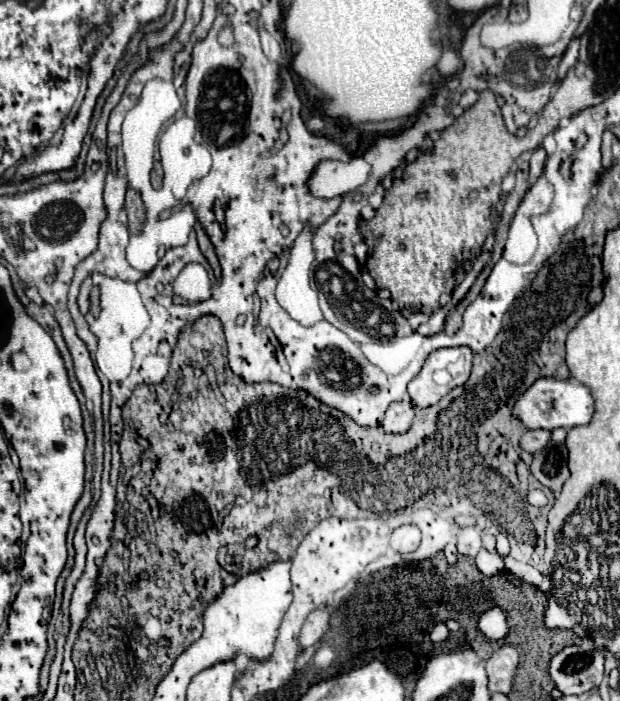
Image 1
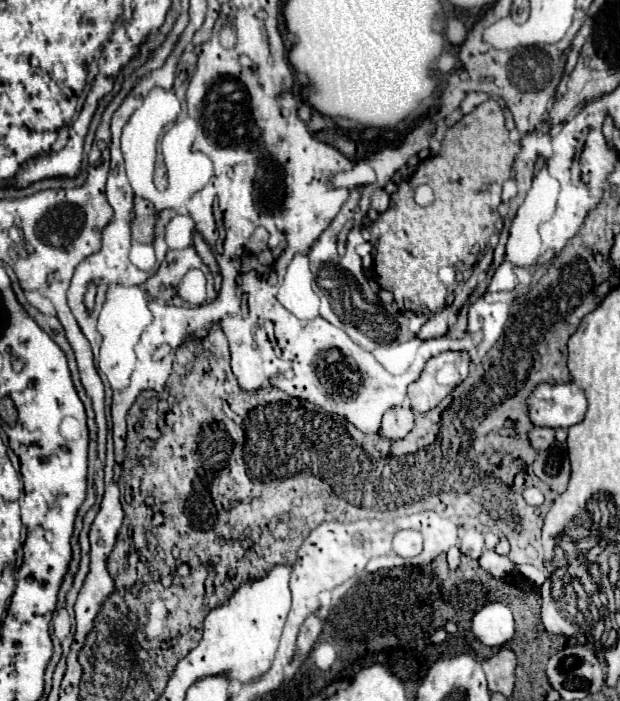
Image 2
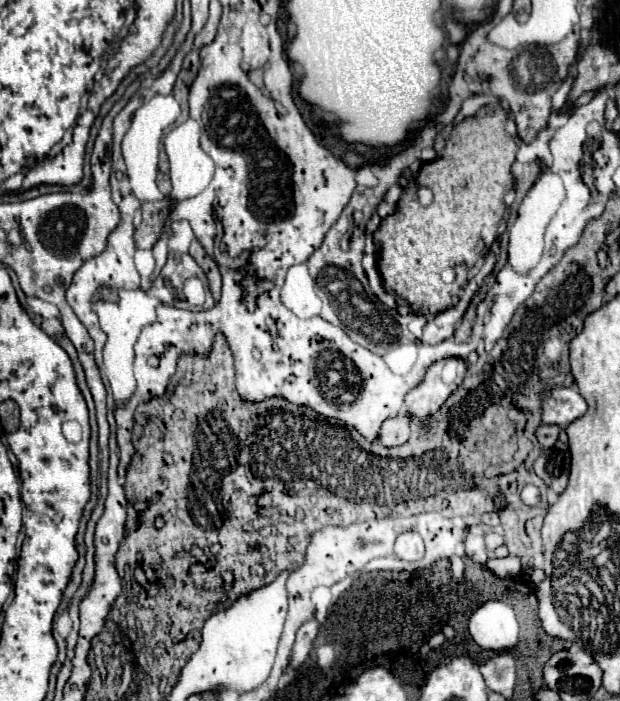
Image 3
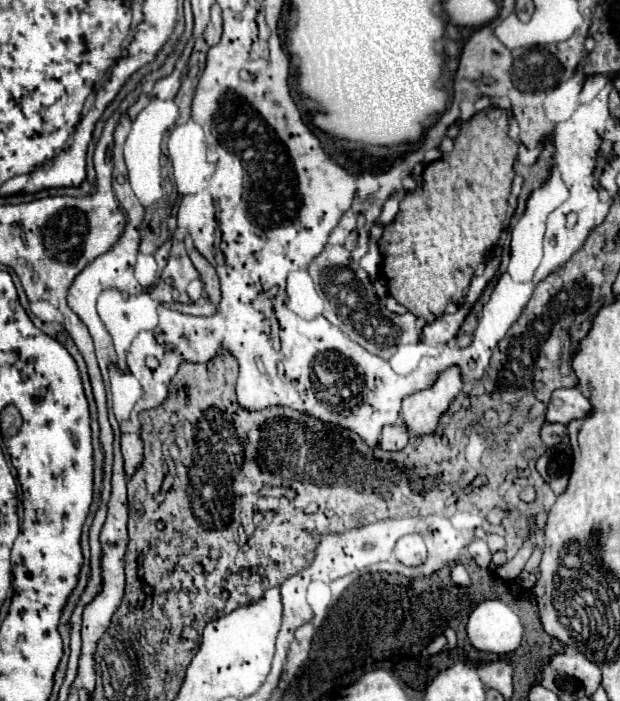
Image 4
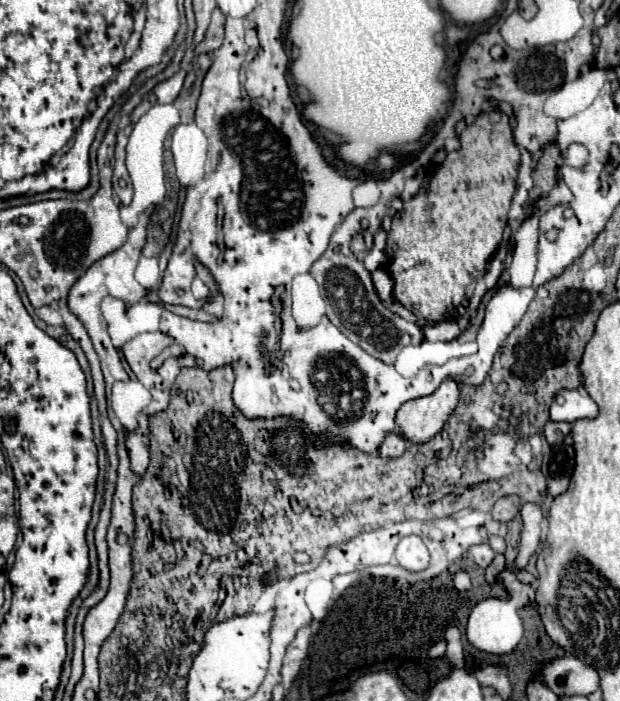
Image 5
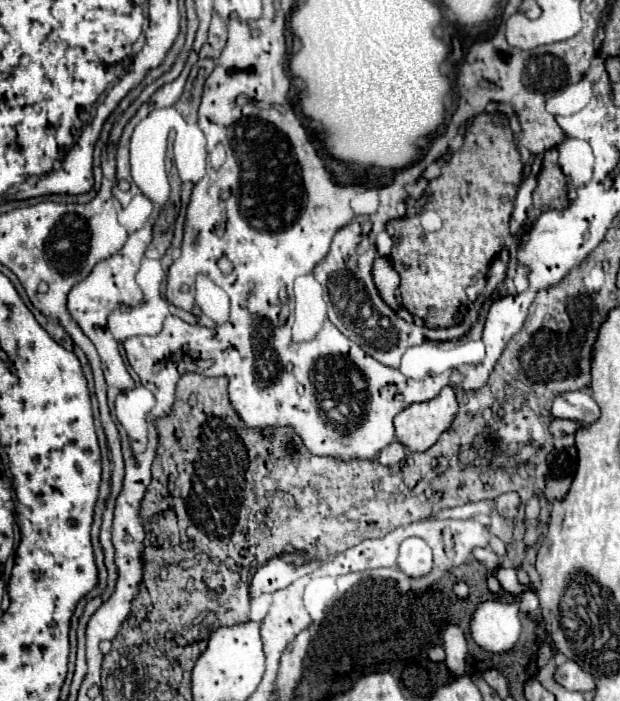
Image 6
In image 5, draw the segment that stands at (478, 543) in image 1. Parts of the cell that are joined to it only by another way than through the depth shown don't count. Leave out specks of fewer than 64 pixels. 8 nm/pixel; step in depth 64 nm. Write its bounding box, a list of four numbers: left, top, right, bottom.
[470,544,496,568]

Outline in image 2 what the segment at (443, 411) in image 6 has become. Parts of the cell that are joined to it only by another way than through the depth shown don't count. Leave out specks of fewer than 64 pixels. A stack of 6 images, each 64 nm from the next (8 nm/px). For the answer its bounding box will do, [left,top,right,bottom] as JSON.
[408,352,470,412]

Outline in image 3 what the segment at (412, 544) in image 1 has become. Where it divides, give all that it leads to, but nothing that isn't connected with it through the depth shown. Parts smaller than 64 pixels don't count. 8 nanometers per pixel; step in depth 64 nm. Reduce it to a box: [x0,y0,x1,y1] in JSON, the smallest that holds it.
[394,532,424,560]

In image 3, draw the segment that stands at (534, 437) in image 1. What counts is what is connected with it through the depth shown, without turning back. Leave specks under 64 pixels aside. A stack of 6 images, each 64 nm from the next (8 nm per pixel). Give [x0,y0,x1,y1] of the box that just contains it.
[536,424,560,448]

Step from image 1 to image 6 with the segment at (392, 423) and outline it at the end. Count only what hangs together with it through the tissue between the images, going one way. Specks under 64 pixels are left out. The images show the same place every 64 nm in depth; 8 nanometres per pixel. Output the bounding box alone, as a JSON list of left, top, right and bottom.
[380,442,406,466]

